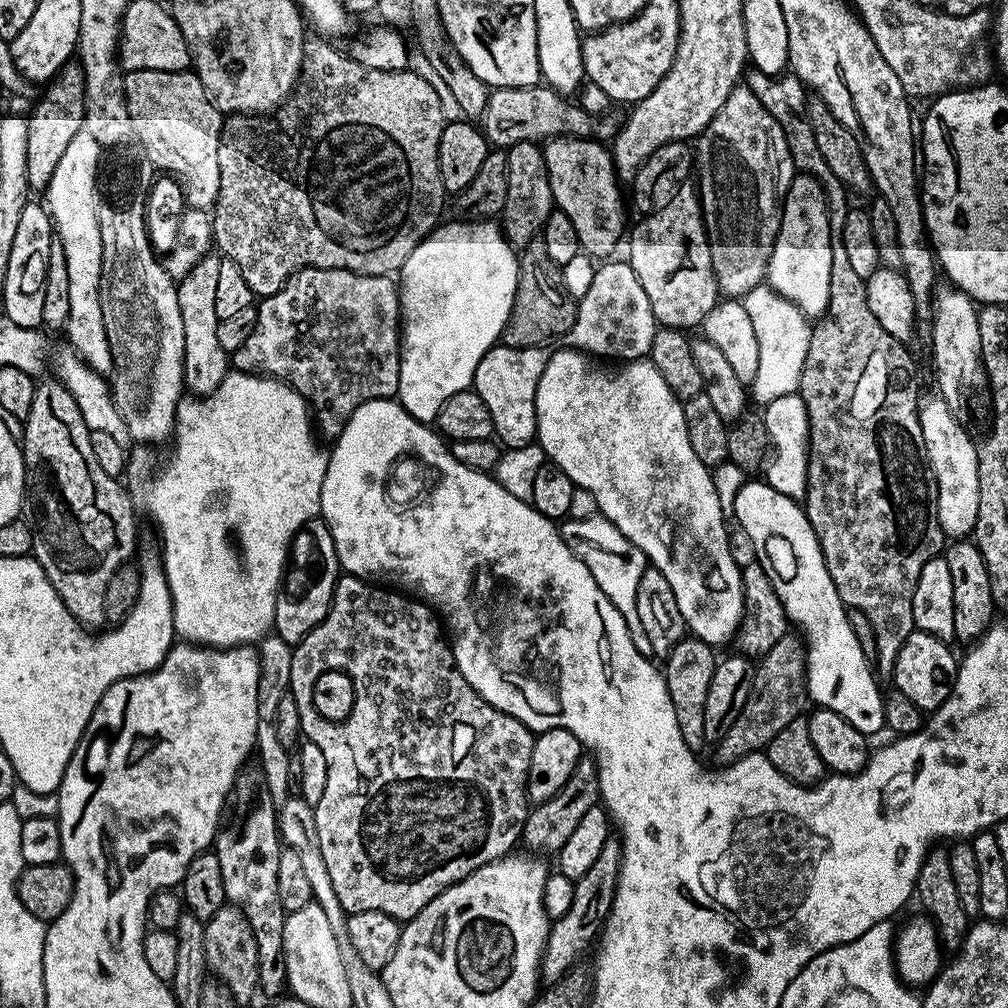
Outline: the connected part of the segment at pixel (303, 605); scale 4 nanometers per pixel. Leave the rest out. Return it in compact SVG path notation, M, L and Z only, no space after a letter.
M316 518L311 521L311 528L316 536L311 536L308 530L296 533L290 548L291 567L283 573L283 579L276 594L274 632L293 646L304 640L306 634L310 634L310 630L317 628L326 618L338 583L336 572L341 571L328 525L323 519Z

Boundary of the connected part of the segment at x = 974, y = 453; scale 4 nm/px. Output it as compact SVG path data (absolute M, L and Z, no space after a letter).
M938 394L932 396L921 395L918 400L920 413L920 425L922 426L922 438L926 442L926 454L928 464L932 467L932 475L936 477L936 509L938 510L938 522L940 528L948 538L964 538L973 531L978 518L978 502L980 491L978 490L978 444L968 437L968 432L963 428L956 413L946 406L946 402Z

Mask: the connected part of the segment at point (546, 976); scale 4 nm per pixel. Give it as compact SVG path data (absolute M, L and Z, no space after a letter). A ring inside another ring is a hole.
M616 834L609 835L598 858L594 858L590 870L586 870L586 874L582 874L582 878L578 878L573 883L570 910L562 918L551 921L546 941L547 947L539 960L538 976L545 985L553 986L559 983L573 967L572 956L582 955L591 944L593 947L594 941L601 935L604 922L612 911L612 900L616 896L616 885L620 879L621 855L621 837Z

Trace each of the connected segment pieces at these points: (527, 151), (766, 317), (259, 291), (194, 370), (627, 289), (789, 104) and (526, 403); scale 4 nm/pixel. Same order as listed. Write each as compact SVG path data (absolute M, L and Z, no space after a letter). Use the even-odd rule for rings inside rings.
M518 142L507 149L506 202L502 213L502 227L508 243L523 246L541 235L546 218L554 210L550 178L544 161L544 150L536 142Z
M761 286L750 290L743 306L746 314L750 314L754 338L758 338L758 372L752 379L750 396L753 401L761 400L761 405L767 406L774 402L774 398L782 398L799 389L806 350L810 350L812 328L809 317L800 313L790 301L770 287Z
M318 34L309 35L305 39L300 78L292 89L292 95L280 105L274 116L280 128L276 128L272 118L264 114L232 114L223 121L220 129L220 189L212 216L212 239L215 247L220 247L219 255L234 262L234 266L242 270L242 278L246 278L246 286L250 286L253 297L256 298L273 296L295 272L304 268L351 268L354 272L364 272L368 276L399 273L406 258L410 258L414 246L421 244L442 220L440 215L444 212L446 193L438 166L438 146L446 121L442 114L442 102L438 102L434 86L430 86L426 78L411 70L387 72L367 68L356 60L355 55L348 53L347 56L332 44L335 43Z
M216 254L203 256L190 270L190 274L179 281L176 293L178 306L182 310L184 331L184 386L193 397L209 396L222 382L230 370L229 353L222 350L218 342L218 326L221 320L214 314L214 294L218 287L218 266L221 257Z
M623 259L615 260L597 267L590 290L586 290L577 303L574 326L562 340L568 343L569 349L596 358L616 356L612 358L620 362L642 360L651 353L654 334L658 331L654 310L650 306L650 298L646 298L646 290L642 290L642 282L638 282L638 274L634 274L632 267Z
M757 70L747 73L746 87L754 94L754 98L758 98L758 102L762 102L762 106L766 106L766 110L774 118L774 122L778 122L778 126L782 126L782 134L788 143L788 149L792 155L792 166L797 173L813 176L819 180L824 188L824 195L828 198L828 217L830 218L830 226L833 230L840 229L846 222L846 214L850 210L850 203L844 197L846 193L845 185L840 183L840 179L836 177L830 170L830 166L826 166L826 162L822 158L822 154L818 150L818 142L814 142L814 130L810 130L810 122L808 121L808 106L806 103L806 88L801 83L799 77L793 74L781 74L776 76L768 76Z
M547 347L543 348L491 348L478 362L474 391L486 402L490 410L492 427L499 443L505 449L521 448L536 440L536 391L542 370L546 370Z

